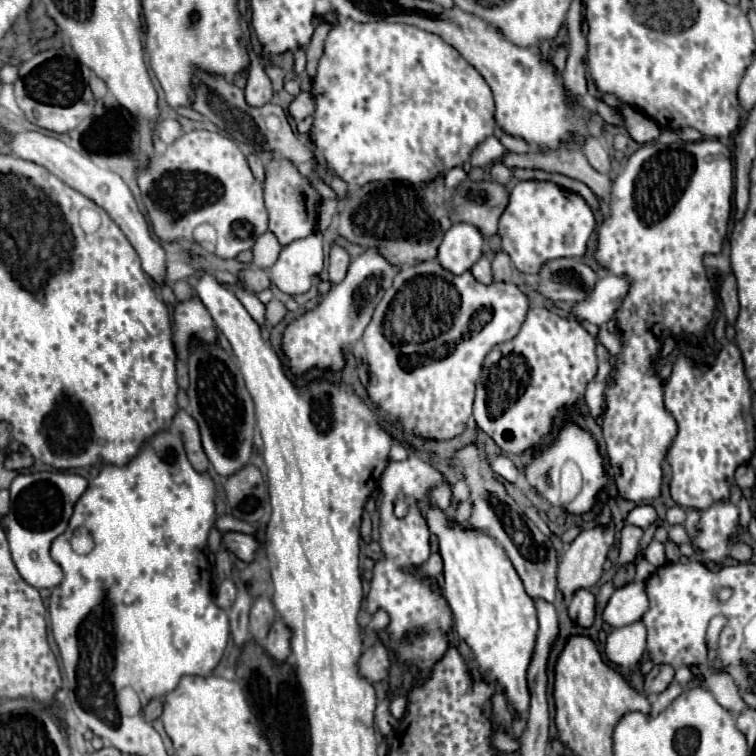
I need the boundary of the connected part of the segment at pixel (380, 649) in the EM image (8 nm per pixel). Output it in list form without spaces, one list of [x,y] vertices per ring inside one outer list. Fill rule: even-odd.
[[[377,642],[373,644],[371,648],[367,648],[359,660],[357,660],[357,668],[359,668],[359,674],[369,680],[369,682],[381,682],[383,678],[387,678],[389,674],[389,668],[391,668],[391,656],[389,656],[389,650]]]

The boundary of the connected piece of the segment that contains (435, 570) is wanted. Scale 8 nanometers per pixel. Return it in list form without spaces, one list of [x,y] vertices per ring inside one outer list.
[[[433,552],[431,558],[419,568],[419,574],[421,574],[421,576],[439,578],[441,572],[443,572],[443,562],[441,562],[441,554],[439,554],[439,552]]]

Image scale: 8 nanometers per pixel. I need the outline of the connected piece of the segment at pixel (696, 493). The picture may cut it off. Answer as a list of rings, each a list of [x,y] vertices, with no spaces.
[[[725,344],[709,370],[697,368],[685,356],[677,358],[665,382],[665,406],[679,424],[679,434],[667,452],[667,462],[673,470],[671,496],[679,506],[705,510],[713,502],[729,498],[735,468],[747,464],[755,452],[751,396],[737,344]]]

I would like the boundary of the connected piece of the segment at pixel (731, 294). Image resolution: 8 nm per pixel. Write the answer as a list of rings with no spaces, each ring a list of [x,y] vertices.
[[[727,274],[721,282],[721,290],[719,290],[723,308],[725,308],[725,316],[729,324],[735,324],[737,314],[739,314],[739,302],[737,302],[737,284],[733,274]]]

